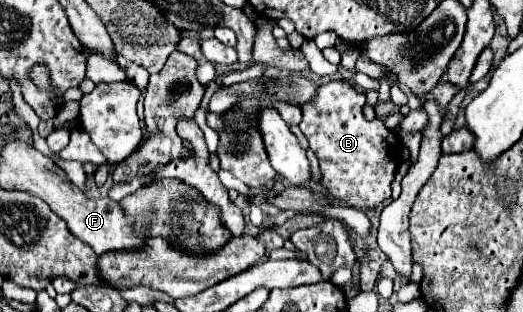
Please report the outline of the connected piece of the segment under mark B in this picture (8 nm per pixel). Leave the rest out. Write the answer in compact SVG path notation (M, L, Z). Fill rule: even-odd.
M332 80L318 88L316 102L302 108L300 130L320 160L326 194L348 202L348 206L376 208L390 198L390 184L402 162L402 144L398 142L398 136L384 126L384 118L398 112L398 106L390 100L384 104L378 102L376 120L366 120L362 110L364 94L356 92L354 86L344 80Z

